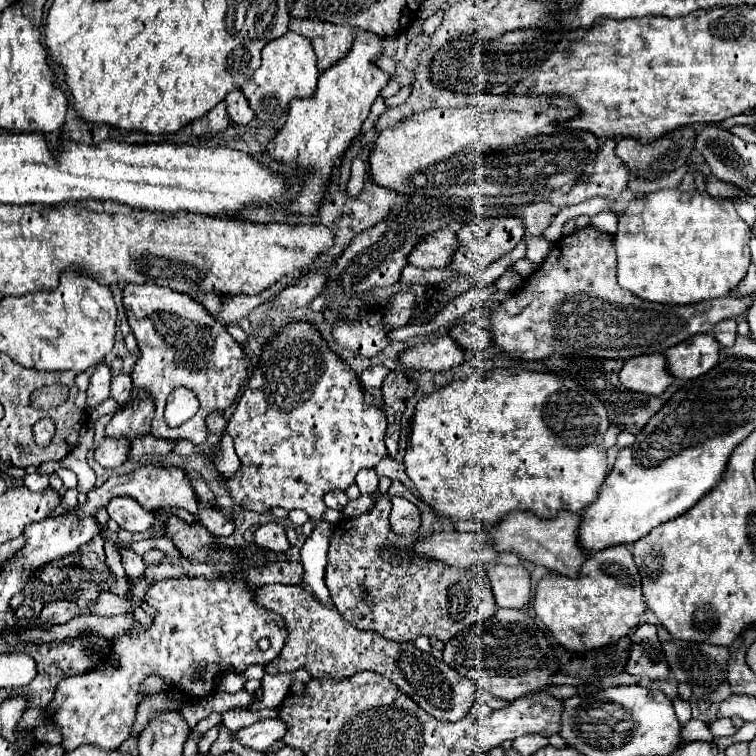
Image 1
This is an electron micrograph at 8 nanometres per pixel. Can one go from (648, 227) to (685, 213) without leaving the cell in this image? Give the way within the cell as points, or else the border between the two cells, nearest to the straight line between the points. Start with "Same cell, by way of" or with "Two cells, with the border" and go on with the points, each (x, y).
Same cell, by way of (676, 225)

